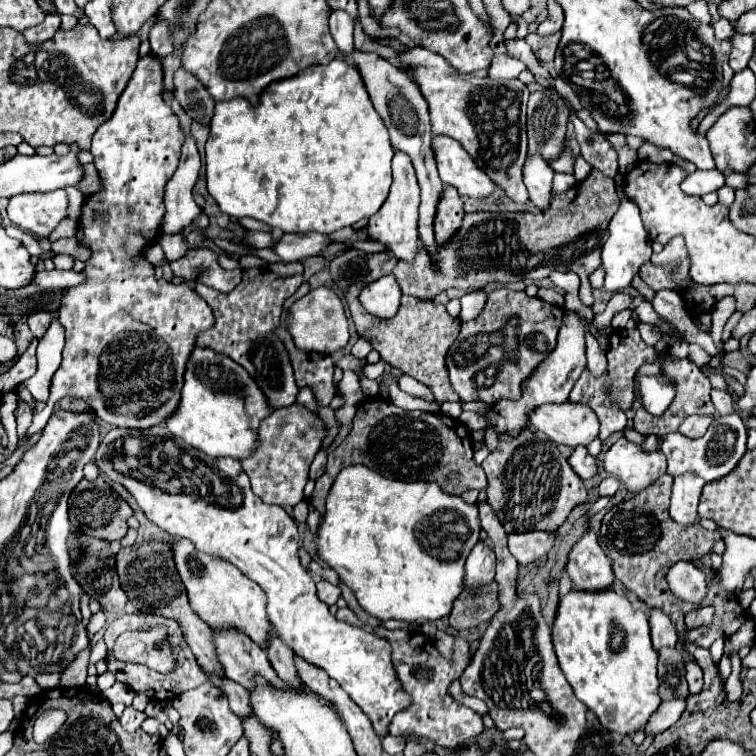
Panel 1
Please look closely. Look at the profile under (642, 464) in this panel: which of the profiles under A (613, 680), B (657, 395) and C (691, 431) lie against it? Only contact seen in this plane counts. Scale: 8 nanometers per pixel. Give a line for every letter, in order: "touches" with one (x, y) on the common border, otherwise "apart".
A: apart
B: apart
C: apart

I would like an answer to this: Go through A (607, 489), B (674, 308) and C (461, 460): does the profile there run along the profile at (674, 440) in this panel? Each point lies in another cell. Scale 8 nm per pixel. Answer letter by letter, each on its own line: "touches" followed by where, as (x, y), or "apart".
A: apart
B: apart
C: apart

